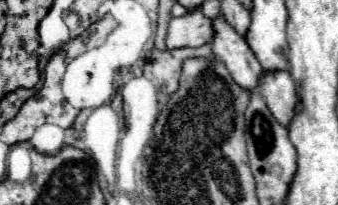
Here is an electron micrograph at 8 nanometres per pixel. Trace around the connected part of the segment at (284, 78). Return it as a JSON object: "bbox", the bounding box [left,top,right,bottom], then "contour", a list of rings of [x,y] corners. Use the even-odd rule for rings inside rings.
{"bbox":[259,72,299,126],"contour":[[[273,72],[273,74],[263,74],[261,84],[259,84],[261,96],[275,116],[275,120],[281,126],[289,126],[291,118],[295,114],[299,96],[297,96],[297,84],[293,82],[289,72]]]}

